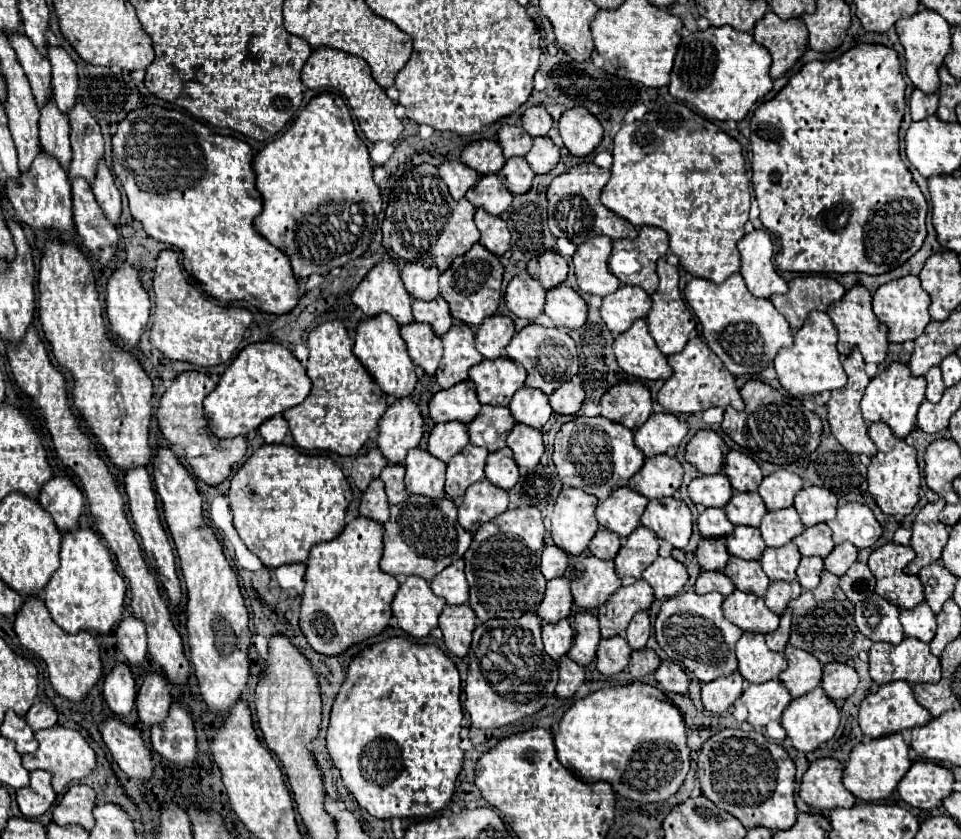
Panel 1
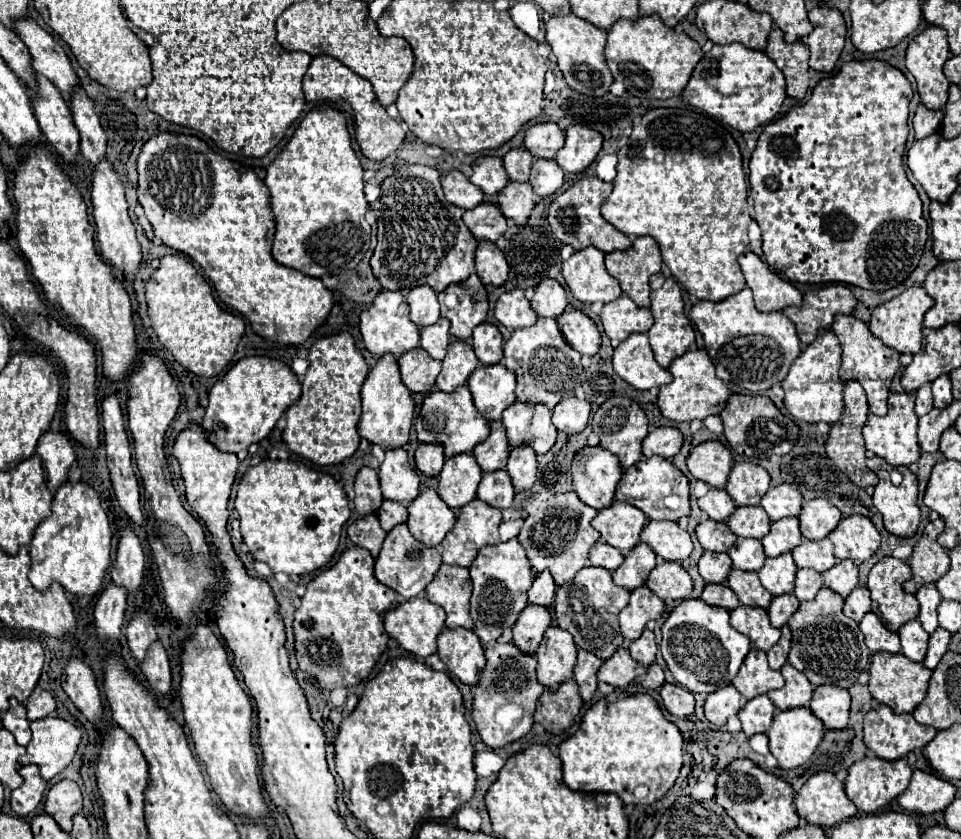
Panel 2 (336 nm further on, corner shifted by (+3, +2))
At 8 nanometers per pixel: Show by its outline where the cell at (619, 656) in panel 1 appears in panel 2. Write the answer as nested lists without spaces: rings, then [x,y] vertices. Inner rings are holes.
[[[620,648],[620,650],[616,650],[614,656],[604,660],[604,664],[598,670],[598,680],[612,684],[614,688],[624,688],[636,676],[640,676],[644,672],[646,672],[646,668],[642,664],[638,664],[636,660],[632,660],[632,656],[626,648]]]

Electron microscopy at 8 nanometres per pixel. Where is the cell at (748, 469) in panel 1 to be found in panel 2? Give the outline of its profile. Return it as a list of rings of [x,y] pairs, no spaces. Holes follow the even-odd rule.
[[[738,462],[728,476],[726,492],[736,502],[736,506],[756,506],[766,494],[768,486],[770,476],[762,466],[752,462]]]

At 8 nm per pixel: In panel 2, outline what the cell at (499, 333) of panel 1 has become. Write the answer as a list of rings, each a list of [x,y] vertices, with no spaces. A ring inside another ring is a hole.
[[[482,322],[474,328],[472,332],[474,338],[474,352],[478,356],[478,360],[482,364],[498,364],[502,358],[502,334],[500,330],[490,324],[490,322]]]

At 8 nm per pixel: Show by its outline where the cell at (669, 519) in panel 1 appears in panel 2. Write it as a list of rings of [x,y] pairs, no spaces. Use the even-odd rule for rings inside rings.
[[[648,520],[640,534],[642,542],[650,544],[658,556],[670,562],[680,562],[690,556],[692,540],[686,530],[682,530],[676,522],[656,522]]]

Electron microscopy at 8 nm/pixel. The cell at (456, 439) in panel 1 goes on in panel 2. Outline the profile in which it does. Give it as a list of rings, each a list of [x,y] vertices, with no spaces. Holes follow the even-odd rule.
[[[424,444],[416,448],[416,468],[426,476],[438,476],[442,470],[442,464],[446,460],[444,446],[442,444]]]

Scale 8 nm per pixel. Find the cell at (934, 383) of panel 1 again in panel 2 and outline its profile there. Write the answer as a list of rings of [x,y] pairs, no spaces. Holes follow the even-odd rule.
[[[922,384],[916,390],[916,414],[924,416],[932,408],[934,408],[934,404],[932,404],[932,388],[930,388],[930,384]]]

